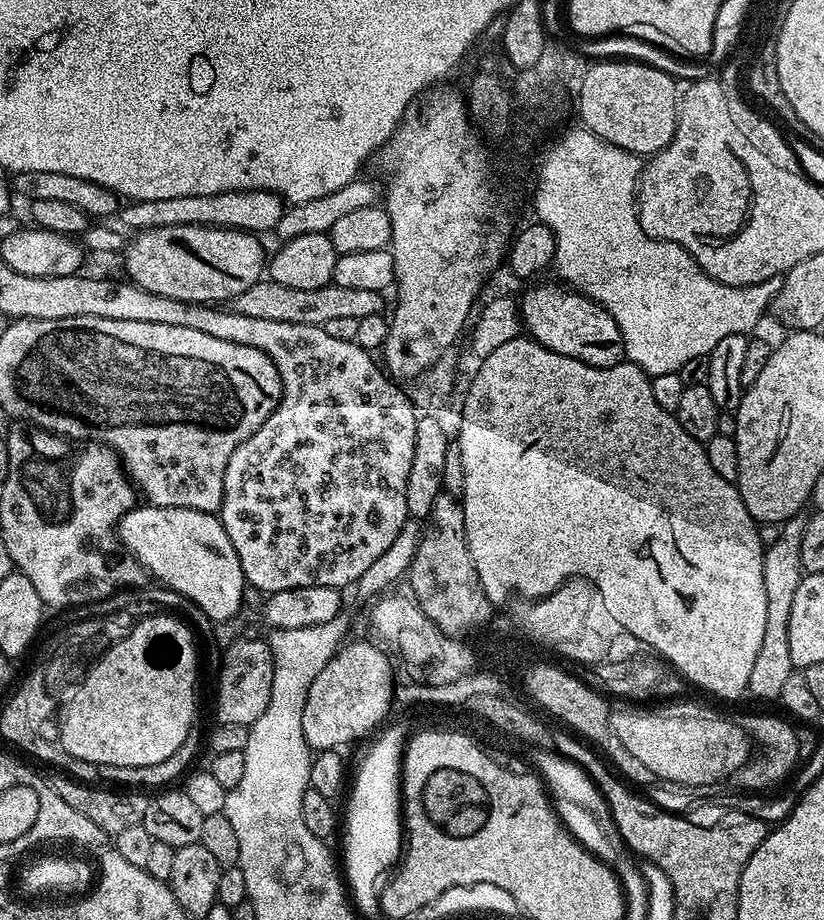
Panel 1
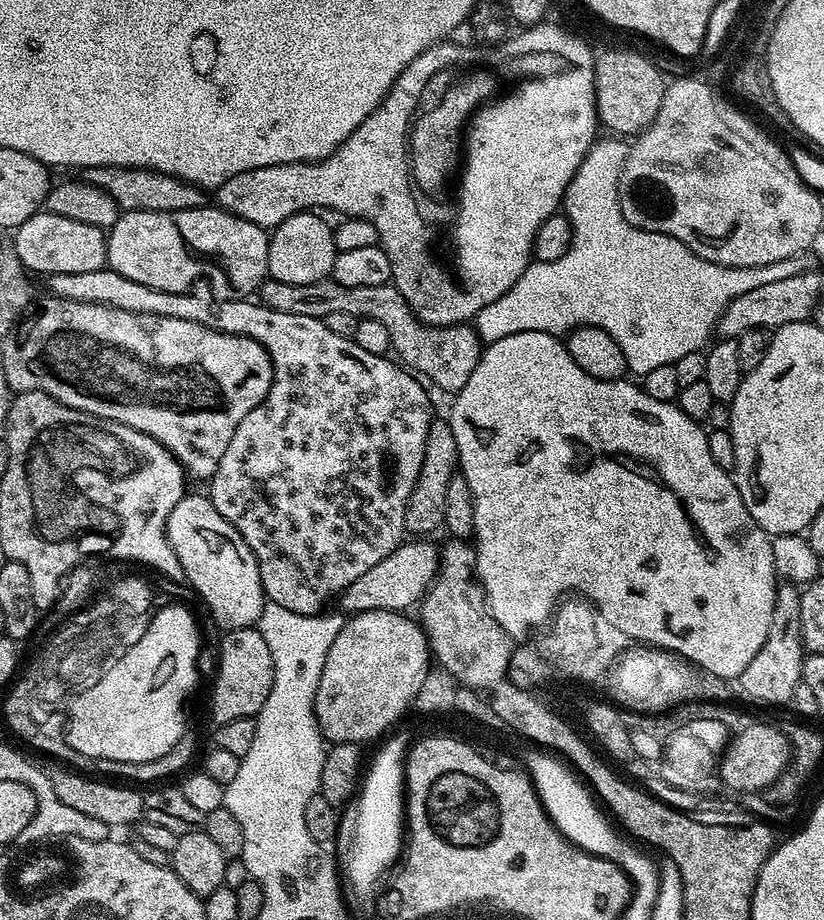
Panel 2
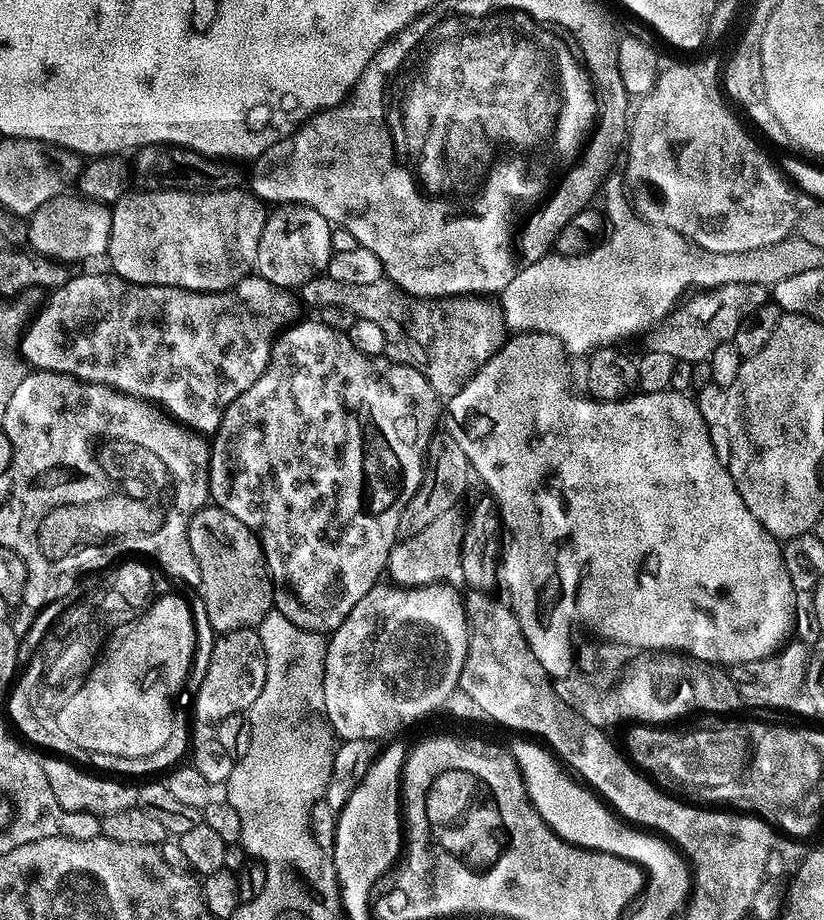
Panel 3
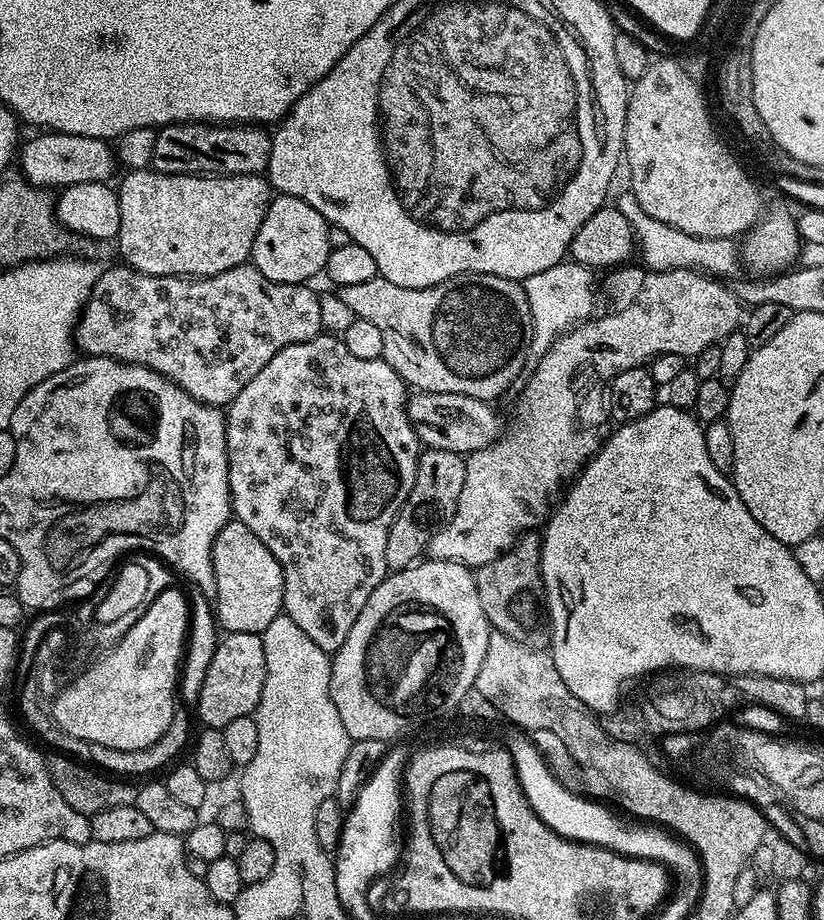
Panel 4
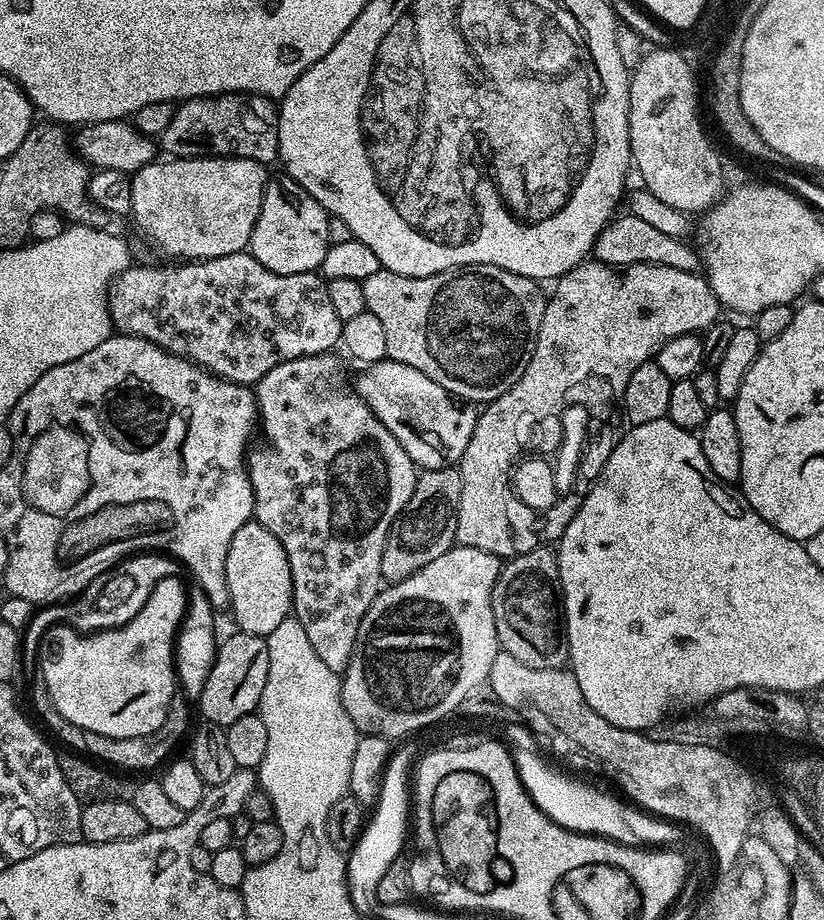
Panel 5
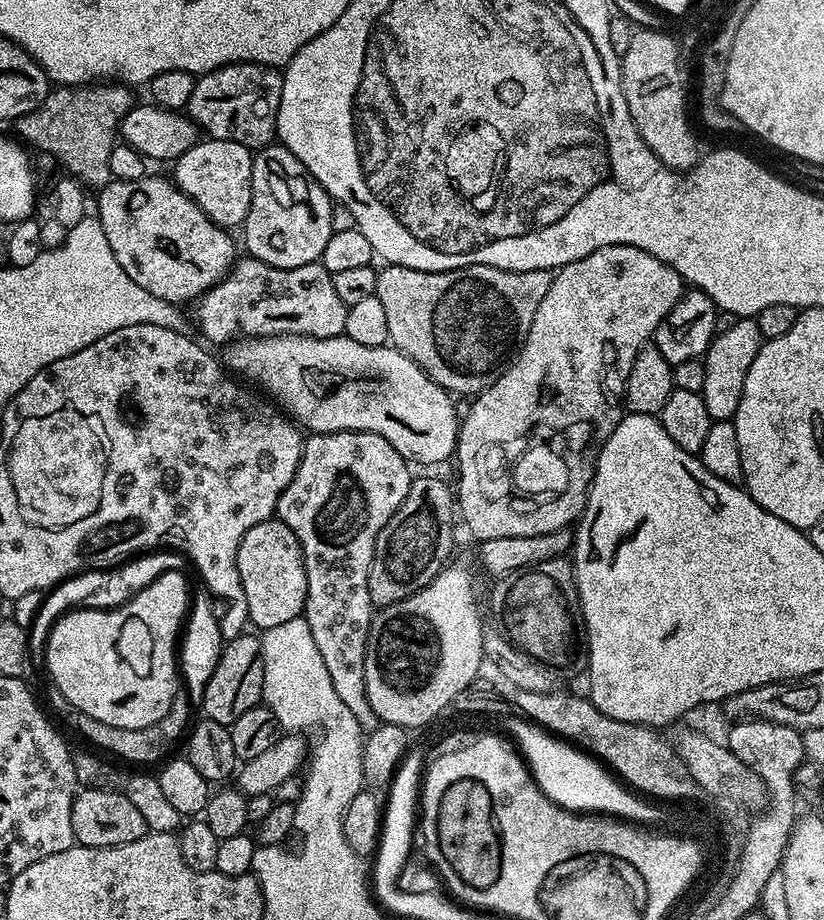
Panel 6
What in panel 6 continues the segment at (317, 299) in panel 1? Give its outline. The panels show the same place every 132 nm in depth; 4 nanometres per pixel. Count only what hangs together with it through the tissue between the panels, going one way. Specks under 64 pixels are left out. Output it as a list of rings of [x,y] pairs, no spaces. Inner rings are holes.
[[[385,263],[383,267],[384,269],[381,267],[376,273],[378,278],[376,297],[378,302],[382,302],[382,310],[386,313],[386,330],[388,331],[391,347],[396,348],[399,352],[405,352],[445,392],[455,394],[457,397],[459,397],[458,395],[468,396],[467,398],[479,396],[480,393],[486,391],[494,382],[498,382],[498,378],[502,378],[502,374],[508,368],[508,365],[520,355],[520,348],[528,337],[530,322],[534,322],[534,314],[538,314],[538,306],[542,302],[542,298],[546,298],[546,290],[553,278],[553,273],[549,270],[503,272],[500,268],[482,266],[481,264],[466,266],[465,268],[455,268],[445,272],[419,272],[413,268],[390,263]]]

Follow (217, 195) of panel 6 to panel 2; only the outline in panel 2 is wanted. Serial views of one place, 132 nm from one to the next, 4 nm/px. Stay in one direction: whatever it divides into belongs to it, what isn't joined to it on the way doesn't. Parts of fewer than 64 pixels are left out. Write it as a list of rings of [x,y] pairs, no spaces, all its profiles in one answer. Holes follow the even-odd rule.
[[[205,206],[178,210],[177,212],[121,211],[118,222],[107,233],[108,263],[118,274],[140,282],[154,290],[167,292],[188,292],[199,276],[205,276],[212,283],[211,295],[217,301],[248,298],[261,287],[268,276],[269,233],[246,218],[238,218],[219,206]]]

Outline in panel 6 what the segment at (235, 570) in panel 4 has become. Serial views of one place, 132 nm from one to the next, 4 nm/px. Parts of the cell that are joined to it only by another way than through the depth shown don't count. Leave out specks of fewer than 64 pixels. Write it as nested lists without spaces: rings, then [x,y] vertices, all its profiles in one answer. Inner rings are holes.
[[[278,519],[258,522],[258,526],[250,526],[246,530],[246,538],[238,546],[238,574],[242,578],[242,590],[246,590],[246,606],[248,619],[260,630],[282,626],[282,622],[290,622],[290,618],[301,615],[306,602],[306,566],[302,558],[302,550],[298,538],[294,538],[294,530]]]

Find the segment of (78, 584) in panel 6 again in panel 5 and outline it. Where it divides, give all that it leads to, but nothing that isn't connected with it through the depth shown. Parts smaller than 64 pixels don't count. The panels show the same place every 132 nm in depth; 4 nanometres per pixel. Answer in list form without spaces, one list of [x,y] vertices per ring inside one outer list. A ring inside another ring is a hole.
[[[144,552],[127,557],[121,561],[114,569],[114,574],[108,578],[104,574],[99,578],[101,585],[99,590],[96,583],[89,584],[86,592],[94,598],[98,594],[96,602],[88,602],[87,598],[82,596],[76,603],[50,604],[41,607],[34,615],[28,627],[25,628],[21,641],[21,679],[28,682],[36,680],[38,676],[38,653],[40,641],[49,628],[59,624],[69,624],[77,627],[79,631],[104,631],[105,628],[114,628],[118,625],[124,625],[141,609],[147,602],[154,586],[168,576],[177,573],[177,563],[167,555],[156,552]]]

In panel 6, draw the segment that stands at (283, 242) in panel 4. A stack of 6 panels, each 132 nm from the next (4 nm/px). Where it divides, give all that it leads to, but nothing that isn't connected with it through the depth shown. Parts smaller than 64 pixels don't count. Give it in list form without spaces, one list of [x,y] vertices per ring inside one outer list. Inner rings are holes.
[[[279,142],[261,148],[252,157],[250,210],[242,225],[247,255],[275,268],[297,268],[317,263],[330,242],[333,199]]]

